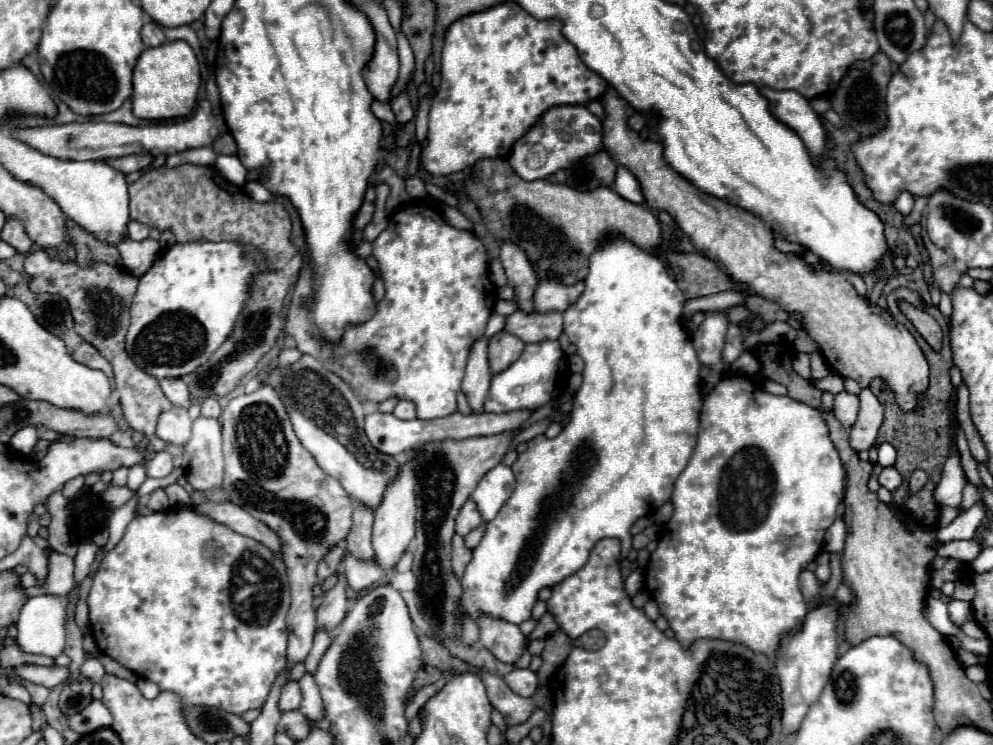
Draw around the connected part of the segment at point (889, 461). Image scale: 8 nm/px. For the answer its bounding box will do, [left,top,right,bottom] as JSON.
[877,442,895,468]

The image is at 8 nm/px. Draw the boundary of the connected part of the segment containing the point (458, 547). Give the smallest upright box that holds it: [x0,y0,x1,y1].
[451,534,471,578]

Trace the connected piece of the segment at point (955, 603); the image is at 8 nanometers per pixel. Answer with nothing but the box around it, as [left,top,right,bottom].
[949,600,973,628]

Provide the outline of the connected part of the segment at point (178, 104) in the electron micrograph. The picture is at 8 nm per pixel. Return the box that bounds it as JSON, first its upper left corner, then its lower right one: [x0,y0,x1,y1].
[133,40,201,120]

